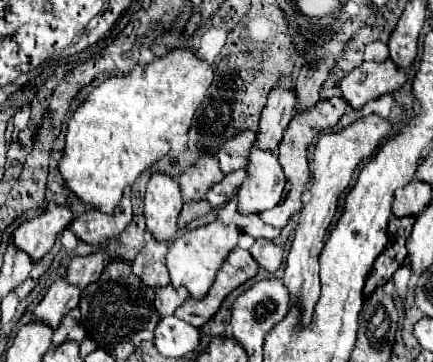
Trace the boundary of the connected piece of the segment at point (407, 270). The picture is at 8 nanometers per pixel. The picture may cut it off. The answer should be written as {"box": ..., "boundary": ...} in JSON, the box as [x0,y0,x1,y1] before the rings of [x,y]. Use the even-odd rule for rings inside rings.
{"box":[393,260,413,298],"boundary":[[[405,260],[405,262],[399,266],[399,270],[393,274],[393,280],[395,280],[397,292],[399,292],[399,296],[401,296],[401,298],[405,296],[405,290],[407,290],[407,286],[409,286],[411,276],[413,276],[413,270],[411,270],[409,260]]]}

